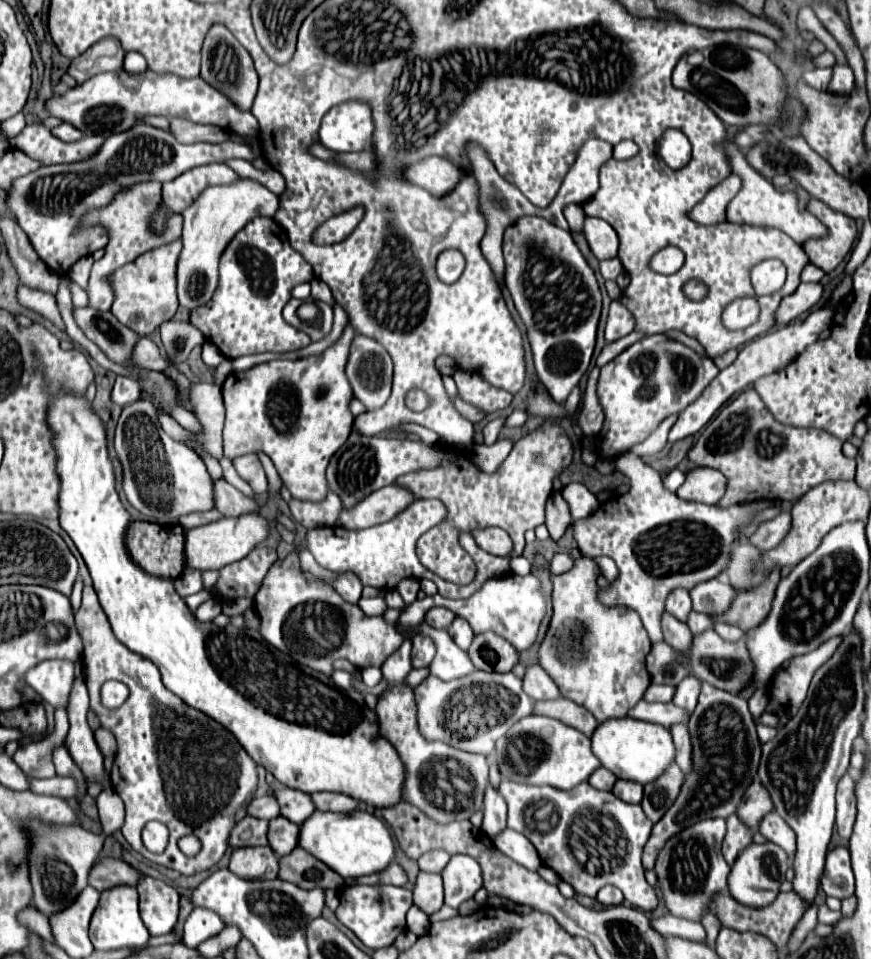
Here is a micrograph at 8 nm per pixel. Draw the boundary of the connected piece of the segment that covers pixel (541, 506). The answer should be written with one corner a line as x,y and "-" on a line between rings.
545,420
539,428
515,442
511,454
495,474
479,470
469,450
451,448
457,454
453,464
429,472
413,472
401,476
397,482
409,488
417,498
437,498
447,508
447,520
419,538
417,554
421,564
453,584
467,585
473,581
476,566
459,544
459,535
477,528
499,526
507,530
515,542
515,556
525,548
523,534
545,522
545,502
553,492
553,480
571,464
573,442
569,434
553,420

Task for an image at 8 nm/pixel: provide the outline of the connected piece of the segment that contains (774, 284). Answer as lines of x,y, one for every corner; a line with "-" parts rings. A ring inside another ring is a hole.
765,260
751,270
751,282
757,294
773,294
785,284
785,266
779,260

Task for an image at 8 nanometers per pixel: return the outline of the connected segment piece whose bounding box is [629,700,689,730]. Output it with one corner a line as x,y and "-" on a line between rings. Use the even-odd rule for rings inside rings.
645,700
637,702
635,708
629,710
629,716
643,720
643,722
651,722
651,724
661,724
667,730
671,730
673,724
687,722
687,718
689,718
687,710
679,710
679,706
675,706
673,702
669,702
669,704
649,704

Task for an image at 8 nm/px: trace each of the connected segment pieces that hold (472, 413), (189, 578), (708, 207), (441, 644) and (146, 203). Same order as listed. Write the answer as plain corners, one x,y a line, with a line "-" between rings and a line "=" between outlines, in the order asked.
457,396
455,400
451,400
451,402
453,402
453,406
455,406
467,420
471,420
471,422
479,422
479,420
483,420
483,416
485,416
479,408
475,408
475,406
463,402
459,396
=
187,568
183,570
183,578
175,578
175,592
185,598
189,594
195,594
203,588
201,584
201,572
199,570
193,570
193,568
=
735,174
727,176
723,182
719,182
719,186
709,190
703,202
693,206
691,218
695,218
695,222
705,226
725,222
725,208
731,202
731,198
739,192
739,188
741,188
741,178
=
425,622
419,624
417,630
413,630
413,634
423,634
433,638
437,654
429,666
429,674
437,676
441,680
453,680
453,678
461,678
467,676
475,670
475,666
471,664
467,652
463,652
447,634
447,630
435,630
431,626
427,626
=
139,182
135,186
131,186
131,190
119,192
115,194
115,200
109,202
107,206
99,208
99,210
91,210
91,214
85,214
81,218
81,226
103,226
107,230
109,242
105,246
105,254
101,260
97,260
91,268
91,276
87,282
87,296
89,296
89,306
97,308
97,310
109,310
113,304
113,292
111,286
107,284
107,276
113,274
117,268
133,262
137,256
145,254
147,250
165,246
167,242
173,242
181,236
181,226
183,226
183,218
181,216
171,216
167,220
167,230
163,234
151,234
149,232
149,216
155,212
155,208
159,206
161,200
161,182

